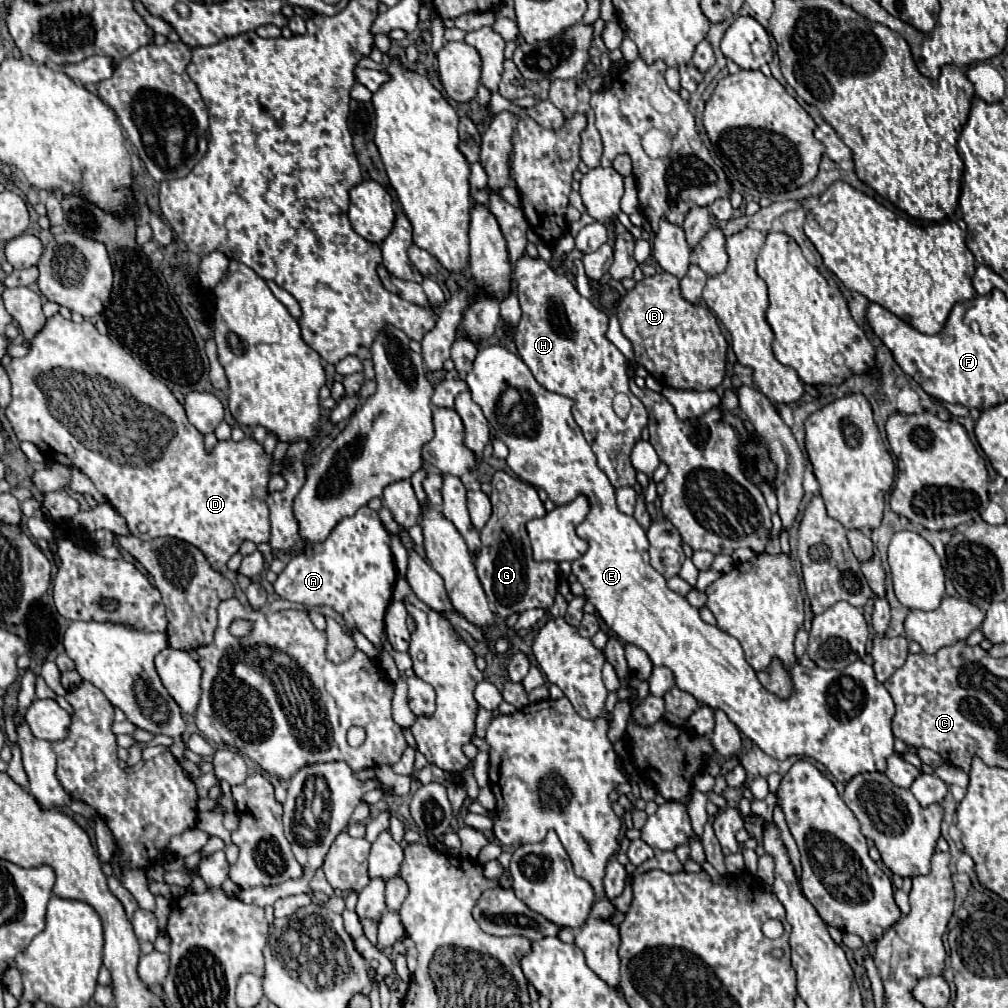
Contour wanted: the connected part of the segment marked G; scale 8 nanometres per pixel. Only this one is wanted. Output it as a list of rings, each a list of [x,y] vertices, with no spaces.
[[[497,471],[491,479],[491,485],[493,515],[481,529],[481,551],[479,555],[475,555],[477,575],[487,593],[489,605],[503,619],[511,617],[513,613],[523,613],[527,609],[549,609],[557,595],[559,567],[555,561],[533,561],[525,529],[527,521],[545,515],[545,507],[537,495],[537,489],[513,475],[507,475],[505,471]]]

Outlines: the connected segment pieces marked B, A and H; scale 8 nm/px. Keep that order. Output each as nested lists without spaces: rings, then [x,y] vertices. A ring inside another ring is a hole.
[[[665,271],[643,277],[619,301],[617,317],[623,335],[635,349],[635,363],[645,367],[663,387],[709,391],[721,385],[727,341],[707,307],[693,305],[681,297],[677,277]]]
[[[365,505],[355,515],[341,519],[325,541],[309,545],[303,553],[291,557],[273,587],[275,593],[287,601],[307,607],[329,605],[337,609],[345,617],[347,629],[357,627],[375,647],[379,647],[381,637],[385,635],[385,611],[391,603],[395,579],[397,569],[389,535],[379,513]]]
[[[523,255],[517,259],[513,263],[513,277],[523,311],[515,331],[515,345],[521,359],[539,385],[575,401],[573,417],[591,445],[597,465],[607,473],[613,487],[635,485],[635,469],[629,455],[647,427],[647,409],[629,389],[625,355],[605,337],[609,325],[607,313],[581,297],[575,285],[565,275],[553,271],[541,257]],[[617,393],[627,393],[633,403],[627,421],[621,421],[613,411],[613,397]]]

